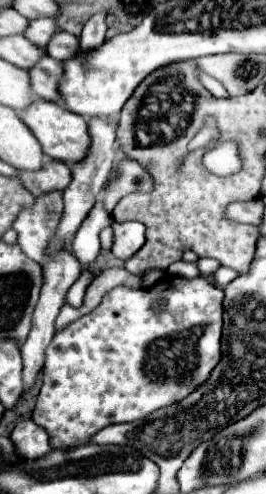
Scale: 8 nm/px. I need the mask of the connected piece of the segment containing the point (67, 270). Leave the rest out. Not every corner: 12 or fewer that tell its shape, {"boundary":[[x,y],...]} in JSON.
{"boundary":[[71,252],[45,264],[21,346],[23,394],[37,382],[65,294],[81,274]]}

